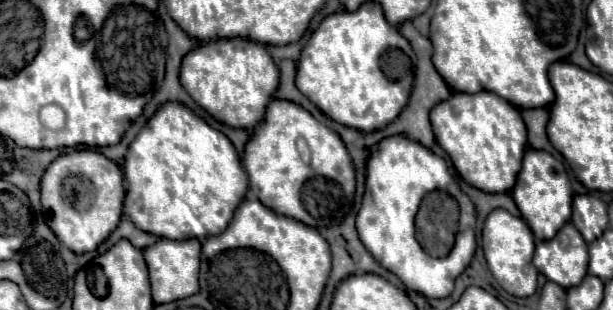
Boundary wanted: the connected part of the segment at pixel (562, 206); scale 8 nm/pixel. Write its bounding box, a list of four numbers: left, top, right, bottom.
[511,149,571,239]

